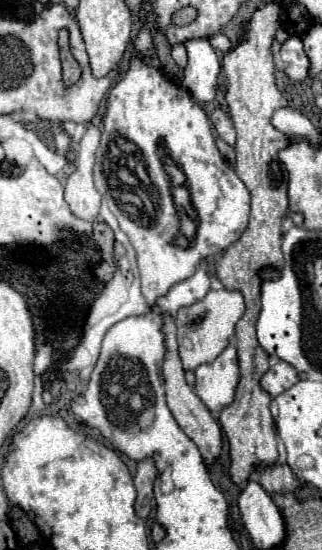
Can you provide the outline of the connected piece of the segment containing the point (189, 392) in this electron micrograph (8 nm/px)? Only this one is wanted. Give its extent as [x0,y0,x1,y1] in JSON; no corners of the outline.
[163,314,221,462]

